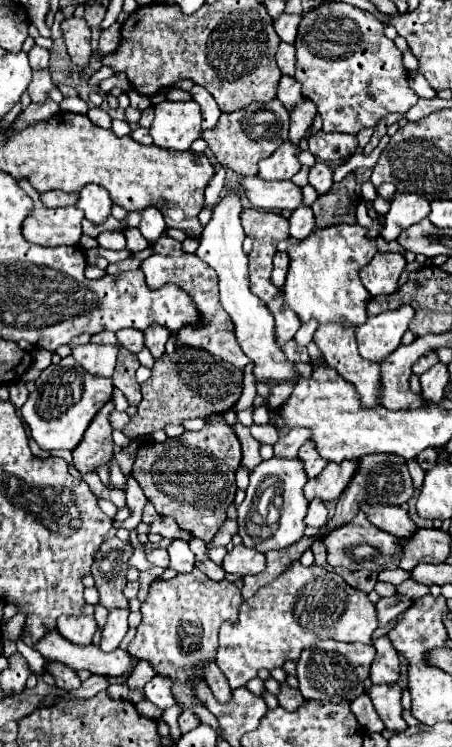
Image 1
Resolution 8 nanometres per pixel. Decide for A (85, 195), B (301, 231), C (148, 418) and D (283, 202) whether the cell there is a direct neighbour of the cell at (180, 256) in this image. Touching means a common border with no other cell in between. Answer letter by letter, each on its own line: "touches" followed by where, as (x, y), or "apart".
A: apart
B: apart
C: touches (212, 355)
D: apart

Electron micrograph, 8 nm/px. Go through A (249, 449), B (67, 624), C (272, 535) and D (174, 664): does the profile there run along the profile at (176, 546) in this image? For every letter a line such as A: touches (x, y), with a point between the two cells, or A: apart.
A: apart
B: apart
C: apart
D: touches (189, 571)

